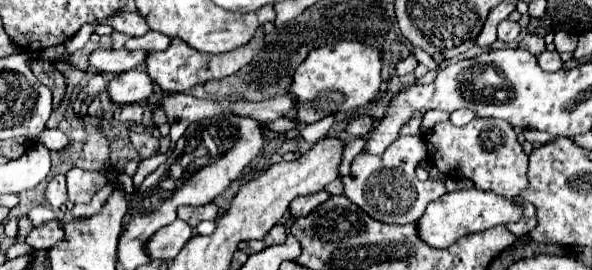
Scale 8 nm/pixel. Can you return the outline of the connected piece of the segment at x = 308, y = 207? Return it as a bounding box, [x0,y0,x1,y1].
[290,192,330,218]

